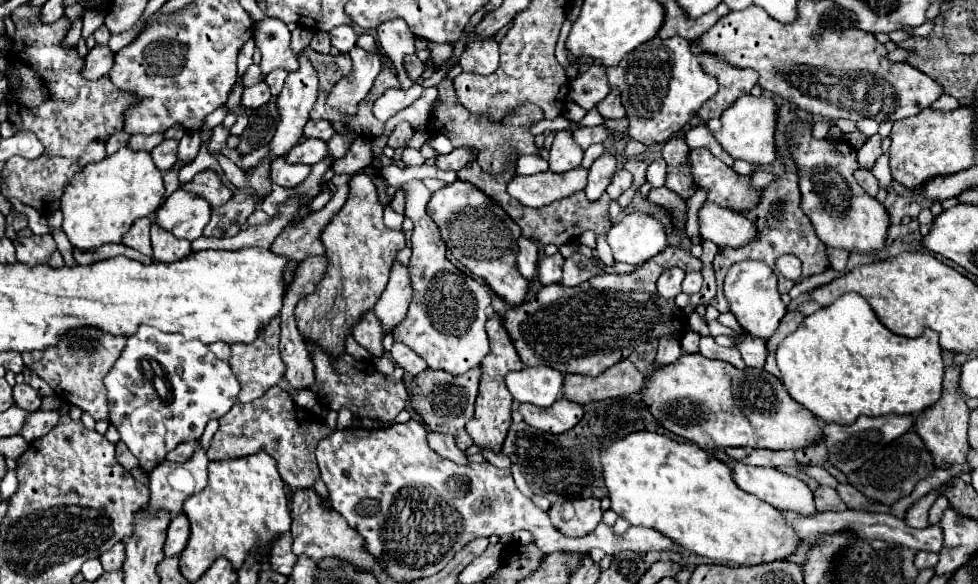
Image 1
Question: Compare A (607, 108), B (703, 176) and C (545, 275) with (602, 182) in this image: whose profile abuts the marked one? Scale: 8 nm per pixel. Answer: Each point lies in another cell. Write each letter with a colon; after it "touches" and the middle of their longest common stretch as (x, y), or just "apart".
A: apart
B: apart
C: apart

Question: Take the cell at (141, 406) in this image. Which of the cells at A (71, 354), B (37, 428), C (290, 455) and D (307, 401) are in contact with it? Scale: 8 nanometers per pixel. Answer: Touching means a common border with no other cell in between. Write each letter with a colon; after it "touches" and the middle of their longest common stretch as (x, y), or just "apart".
A: touches (105, 375)
B: apart
C: touches (228, 411)
D: apart

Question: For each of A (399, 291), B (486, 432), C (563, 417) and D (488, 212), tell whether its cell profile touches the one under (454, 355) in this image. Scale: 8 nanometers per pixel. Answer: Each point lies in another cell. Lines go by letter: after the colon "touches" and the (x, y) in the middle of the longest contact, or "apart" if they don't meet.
A: touches (409, 302)
B: touches (488, 341)
C: apart
D: touches (435, 222)

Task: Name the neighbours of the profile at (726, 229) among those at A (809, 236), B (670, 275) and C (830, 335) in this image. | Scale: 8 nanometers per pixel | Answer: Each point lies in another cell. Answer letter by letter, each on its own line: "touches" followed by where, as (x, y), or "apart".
A: touches (748, 241)
B: apart
C: apart

